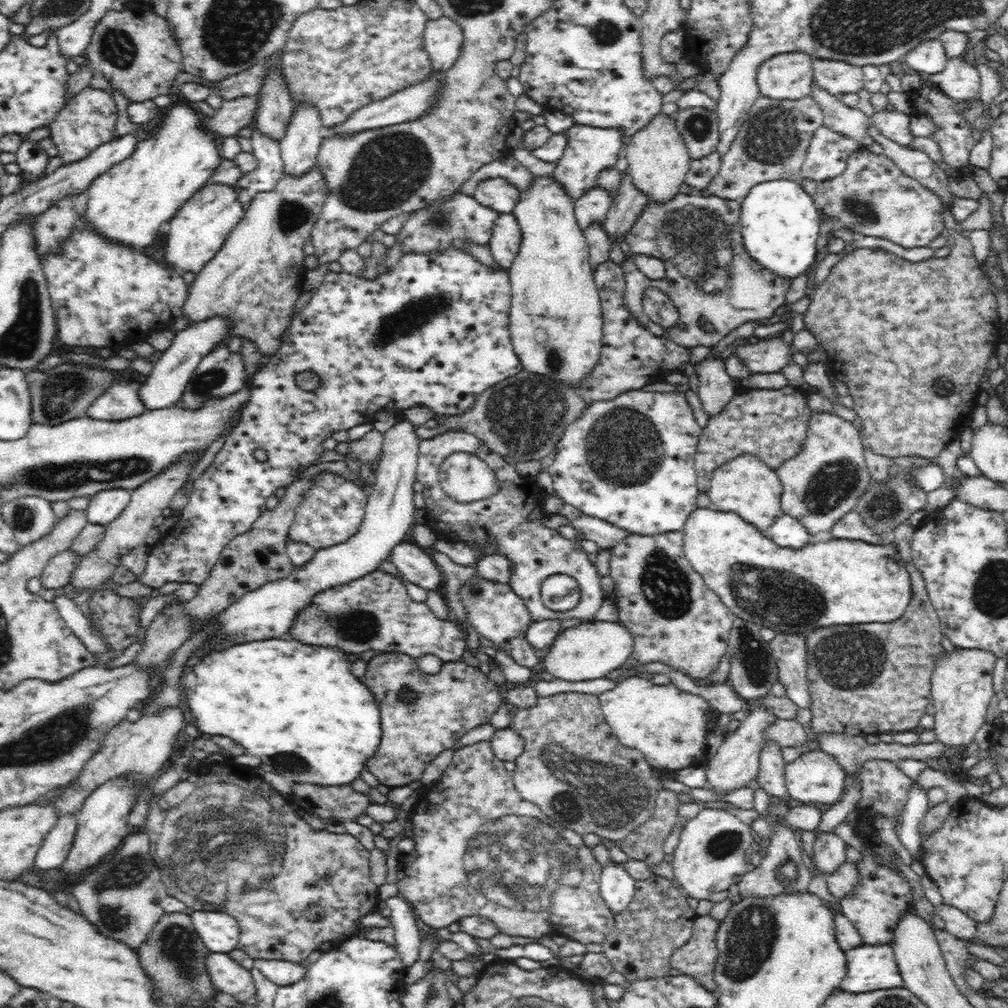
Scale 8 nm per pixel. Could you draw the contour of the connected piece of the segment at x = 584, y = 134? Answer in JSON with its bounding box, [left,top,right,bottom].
[553,124,623,200]

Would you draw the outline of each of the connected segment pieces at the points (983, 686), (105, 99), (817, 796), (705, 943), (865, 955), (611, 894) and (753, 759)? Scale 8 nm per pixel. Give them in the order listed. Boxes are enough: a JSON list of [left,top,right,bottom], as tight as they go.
[[931,649,996,753],[49,88,117,162],[785,750,848,808],[670,915,721,992],[836,942,903,994],[599,862,636,912],[705,707,776,795]]

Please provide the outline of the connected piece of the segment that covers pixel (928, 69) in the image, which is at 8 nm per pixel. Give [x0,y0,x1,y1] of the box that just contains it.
[905,38,948,74]

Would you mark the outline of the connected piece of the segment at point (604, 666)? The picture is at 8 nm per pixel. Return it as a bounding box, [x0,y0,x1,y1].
[543,620,633,682]

